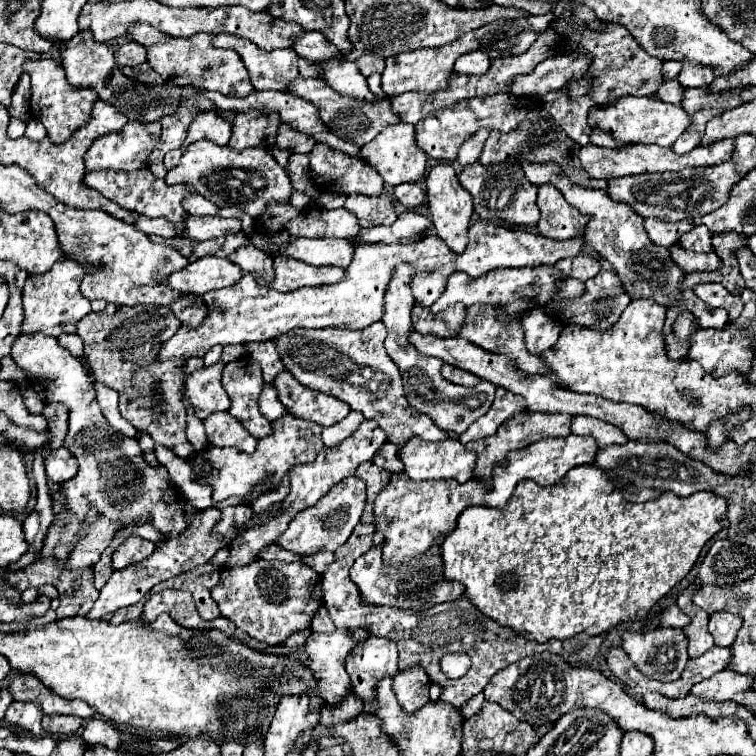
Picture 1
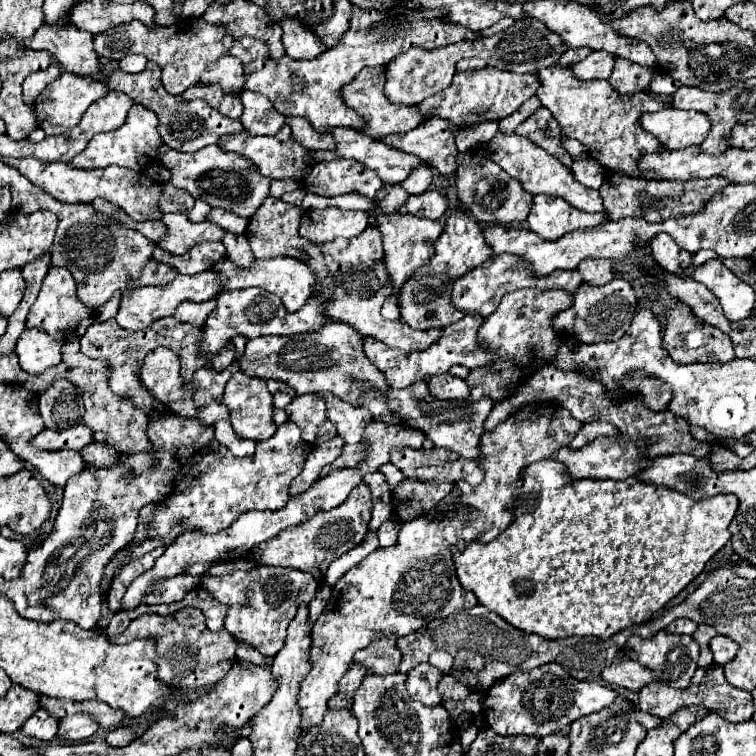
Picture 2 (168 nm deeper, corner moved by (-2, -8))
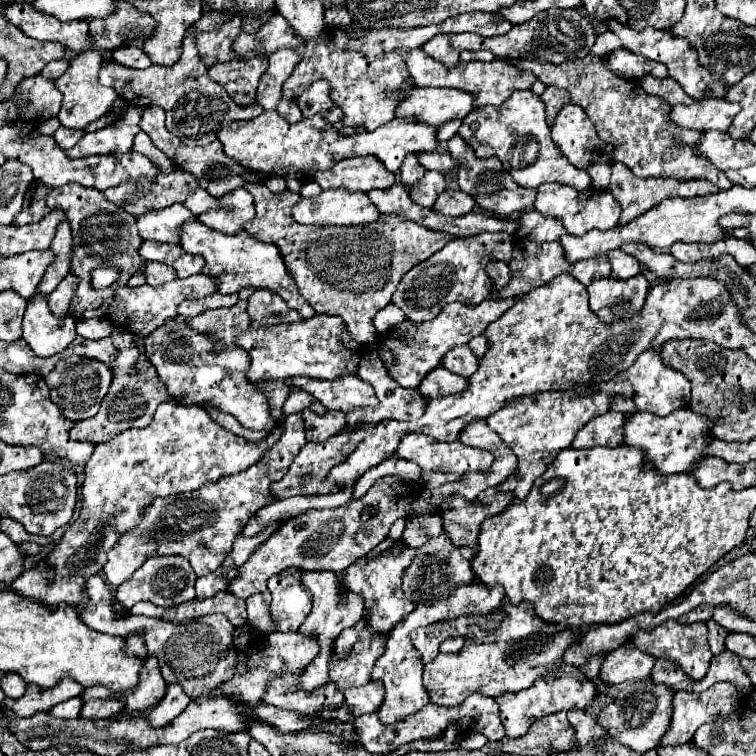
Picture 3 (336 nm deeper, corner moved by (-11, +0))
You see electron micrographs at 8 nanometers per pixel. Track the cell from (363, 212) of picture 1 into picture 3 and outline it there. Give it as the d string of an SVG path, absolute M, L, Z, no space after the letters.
M408 153L408 157L404 159L402 167L400 167L400 181L404 185L414 185L420 177L424 177L426 169L420 167L420 161L416 161L416 155L414 153Z

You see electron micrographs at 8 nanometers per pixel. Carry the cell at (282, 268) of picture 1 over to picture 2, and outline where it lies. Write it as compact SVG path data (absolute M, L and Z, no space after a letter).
M273 257L273 259L257 261L253 269L241 269L241 267L233 265L229 259L221 259L219 263L213 265L213 269L227 279L225 281L227 291L261 287L261 289L275 293L289 311L297 311L315 293L315 273L311 273L311 269L303 261L293 259L293 257Z

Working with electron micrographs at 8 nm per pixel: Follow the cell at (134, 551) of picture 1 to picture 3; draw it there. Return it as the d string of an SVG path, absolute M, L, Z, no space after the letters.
M156 555L148 559L124 585L118 587L116 601L126 609L132 609L132 605L136 605L138 601L150 601L158 607L176 607L184 601L190 601L196 595L194 581L196 581L196 574L190 567L188 559L178 555L172 555L172 557Z

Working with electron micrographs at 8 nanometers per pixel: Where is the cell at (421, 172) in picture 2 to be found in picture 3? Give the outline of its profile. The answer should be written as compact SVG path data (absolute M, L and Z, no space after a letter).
M426 171L426 175L416 183L412 185L410 189L410 197L416 205L422 205L422 207L432 207L434 201L438 199L438 195L446 189L446 179L442 173L438 171Z

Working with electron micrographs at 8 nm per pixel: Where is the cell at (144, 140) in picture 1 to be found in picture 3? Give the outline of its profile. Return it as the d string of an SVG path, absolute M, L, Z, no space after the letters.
M128 107L122 121L116 125L104 127L94 133L86 133L72 149L66 149L68 157L90 157L90 155L108 155L108 153L128 153L132 149L132 141L140 131L138 121L142 117L140 107Z

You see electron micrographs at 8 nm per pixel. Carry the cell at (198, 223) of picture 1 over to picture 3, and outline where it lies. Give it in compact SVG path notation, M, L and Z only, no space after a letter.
M176 203L160 211L150 211L146 215L140 215L138 233L142 239L152 239L160 243L178 243L184 221L192 217L194 215L184 205Z

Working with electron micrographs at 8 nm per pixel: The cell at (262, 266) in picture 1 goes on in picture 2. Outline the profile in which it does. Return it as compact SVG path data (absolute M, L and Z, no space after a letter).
M225 233L223 237L223 245L227 249L227 257L243 267L243 269L251 269L251 265L255 265L255 255L251 253L251 247L249 247L249 241L245 235L235 235L235 233Z

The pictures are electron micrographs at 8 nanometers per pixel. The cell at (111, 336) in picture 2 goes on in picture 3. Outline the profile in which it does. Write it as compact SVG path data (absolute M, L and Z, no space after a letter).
M238 301L236 307L212 309L186 323L200 333L218 337L225 345L235 346L236 336L250 327L250 317L246 313L246 301Z

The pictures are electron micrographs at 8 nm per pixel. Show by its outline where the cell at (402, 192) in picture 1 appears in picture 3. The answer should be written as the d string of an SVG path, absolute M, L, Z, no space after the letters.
M446 189L436 205L434 205L434 211L442 213L442 215L450 215L450 217L462 217L466 213L470 213L474 209L476 201L464 193L464 191L454 191L454 189Z

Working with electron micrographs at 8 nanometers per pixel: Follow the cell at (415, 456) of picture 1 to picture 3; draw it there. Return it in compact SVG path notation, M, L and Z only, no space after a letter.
M410 433L406 435L396 455L406 461L414 461L424 471L442 471L442 473L468 473L468 471L486 471L494 457L488 451L480 451L468 445L460 445L460 441L440 443L434 437Z

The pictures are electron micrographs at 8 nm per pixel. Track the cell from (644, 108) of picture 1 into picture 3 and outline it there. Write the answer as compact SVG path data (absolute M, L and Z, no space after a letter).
M702 99L692 105L676 105L672 109L672 121L680 127L698 131L728 131L732 119L740 113L740 105L724 99Z

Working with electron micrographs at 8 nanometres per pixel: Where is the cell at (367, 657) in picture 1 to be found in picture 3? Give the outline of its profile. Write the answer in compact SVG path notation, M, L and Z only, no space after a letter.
M404 549L398 555L386 551L386 553L380 553L378 557L372 557L372 559L362 557L360 561L354 561L344 571L342 585L348 591L354 591L354 593L358 593L358 595L364 597L364 601L366 601L364 607L370 611L370 627L374 631L390 633L396 623L400 623L404 617L408 617L408 613L412 613L414 603L408 597L404 597L402 577L404 577L408 565L412 563L414 555L416 555L416 549Z

